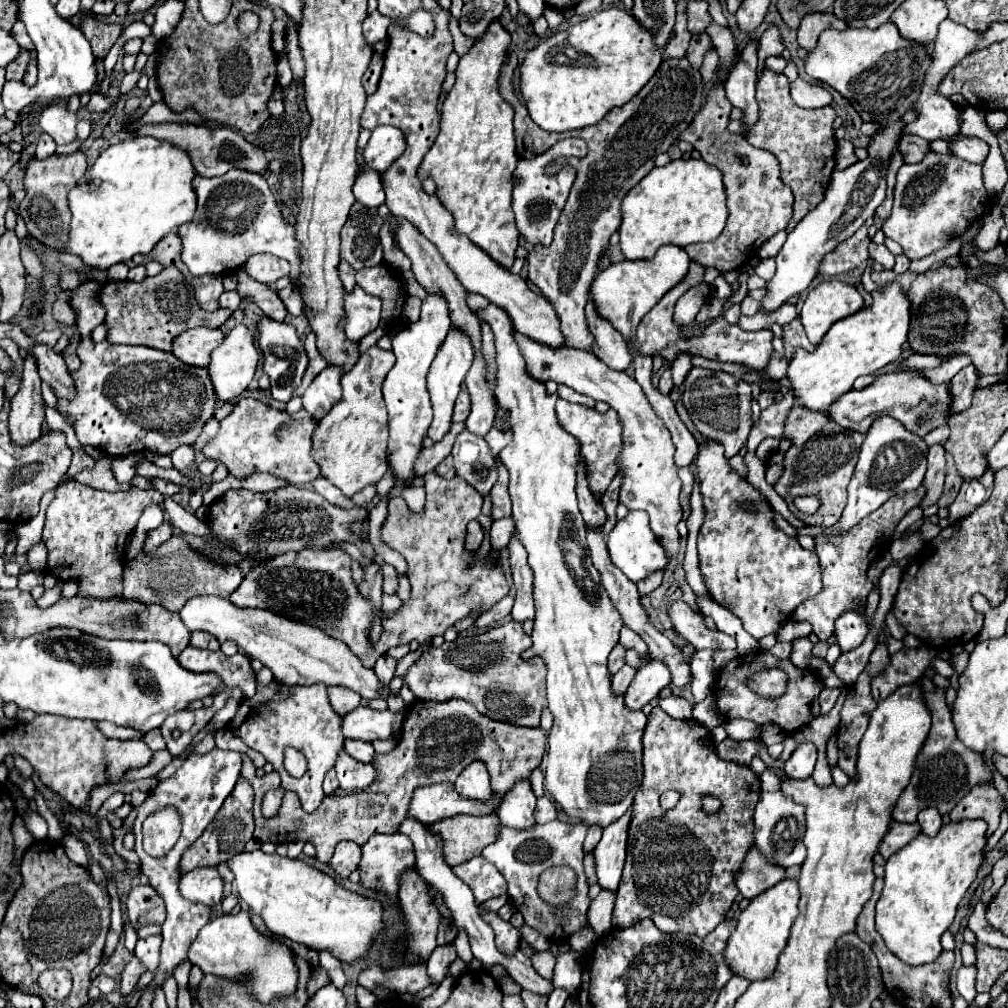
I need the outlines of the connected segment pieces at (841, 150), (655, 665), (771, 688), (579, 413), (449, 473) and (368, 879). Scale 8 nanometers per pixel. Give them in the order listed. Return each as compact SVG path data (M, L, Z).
M842 139L836 143L836 169L844 169L850 167L852 163L856 163L856 155L854 155L854 145L848 139Z
M652 659L638 669L634 681L626 689L624 693L626 705L632 709L642 709L646 703L658 697L660 689L668 687L670 683L672 683L672 677L670 677L668 665L664 661Z
M764 671L752 677L752 689L766 697L780 697L787 687L787 675L782 671Z
M558 399L556 401L556 417L558 417L560 425L582 443L582 457L584 457L584 463L588 469L590 491L602 495L616 475L618 457L620 457L620 451L624 447L622 425L620 425L618 413L614 409L610 409L608 413L602 415L596 409L590 409L584 405L574 405L574 403L568 403L564 399Z
M448 455L436 469L434 469L440 477L444 477L444 479L452 479L452 477L456 477L456 473L454 473L454 465L452 465L452 455Z
M402 833L374 835L362 845L360 881L364 887L378 889L396 897L398 893L398 875L414 865L412 841Z

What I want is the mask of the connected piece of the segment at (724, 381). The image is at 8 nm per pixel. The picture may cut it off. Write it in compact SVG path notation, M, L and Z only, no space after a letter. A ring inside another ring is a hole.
M692 367L682 383L682 403L688 409L694 427L704 437L724 447L726 459L734 457L744 447L752 427L752 387L748 383L726 371Z

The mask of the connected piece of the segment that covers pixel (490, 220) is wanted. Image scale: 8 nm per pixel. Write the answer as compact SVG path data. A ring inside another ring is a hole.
M492 21L492 23L488 25L484 37L478 37L478 39L474 41L474 45L470 47L470 51L468 51L466 55L460 57L460 65L458 65L458 69L456 69L456 83L454 83L454 87L448 91L448 95L446 95L446 99L444 99L444 103L442 103L442 113L440 113L440 115L442 115L442 119L440 119L440 133L438 133L434 145L430 147L430 151L426 153L426 157L424 157L424 161L422 161L420 169L418 169L422 177L432 175L432 179L436 181L436 185L438 185L436 195L440 195L440 201L442 201L442 203L446 205L446 209L454 215L456 229L458 229L460 233L468 235L468 239L470 239L472 243L476 243L480 249L484 249L494 261L498 261L498 263L504 265L506 269L512 265L512 261L514 261L514 251L516 251L516 247L518 247L518 229L516 229L516 225L514 225L512 207L510 207L510 195L512 195L512 179L510 179L510 175L512 175L512 169L516 167L514 125L512 125L512 121L514 121L514 107L512 107L508 101L502 99L500 89L498 89L498 87L500 87L500 85L498 85L498 81L500 81L500 71L502 71L502 67L504 67L506 61L508 61L508 47L510 47L510 41L512 41L512 37L510 37L510 33L500 25L500 21Z

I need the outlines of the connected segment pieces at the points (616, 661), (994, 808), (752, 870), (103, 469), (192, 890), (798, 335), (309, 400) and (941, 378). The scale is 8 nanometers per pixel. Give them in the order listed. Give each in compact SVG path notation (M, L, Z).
M616 645L614 649L612 649L612 653L610 653L610 657L608 657L608 669L612 669L612 673L616 673L626 661L624 661L624 655L626 655L626 647L624 645Z
M992 779L980 781L956 803L956 807L950 811L950 819L962 821L962 817L982 817L988 823L988 835L992 835L1006 807L1004 803L1006 799L996 791Z
M754 847L750 849L750 857L744 863L744 869L736 877L736 885L746 899L752 899L758 893L766 891L768 887L782 881L784 877L786 877L784 869L780 869L778 865L766 863L764 857L760 857L760 851Z
M102 457L102 459L96 461L96 465L92 469L86 469L86 471L78 473L74 479L80 481L80 483L90 485L94 489L104 489L104 491L118 491L118 489L122 489L122 491L126 491L126 489L130 489L130 483L124 483L122 485L112 475L112 467L110 465L116 459L118 457L112 457L112 459L110 457Z
M198 867L182 875L180 891L186 899L212 907L222 901L224 881L216 867Z
M794 319L790 325L784 327L784 355L788 361L796 349L806 349L806 351L814 349L814 345L808 341L808 337L804 333L800 319Z
M330 365L306 389L306 393L302 397L304 409L316 421L320 421L320 417L324 417L324 413L328 413L340 401L340 397L342 397L342 385L340 385L342 375L344 375L344 369Z
M956 355L954 359L950 359L948 363L936 367L936 369L924 369L922 373L932 381L932 383L946 383L950 381L958 371L962 371L966 365L970 365L970 357L968 355Z

